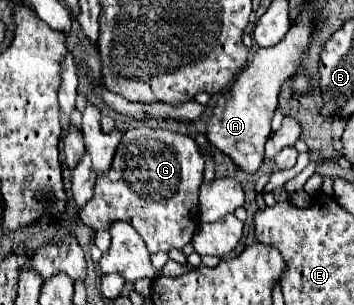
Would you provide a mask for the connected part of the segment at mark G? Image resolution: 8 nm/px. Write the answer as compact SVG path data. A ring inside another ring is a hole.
M146 126L134 128L124 132L112 170L100 176L92 200L80 210L80 220L96 232L108 230L114 222L128 222L152 254L168 252L170 248L182 250L200 224L198 190L202 180L204 158L190 136Z

